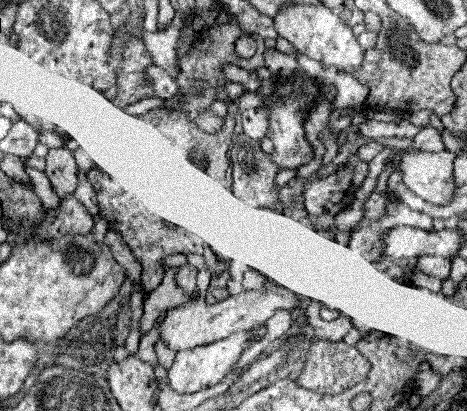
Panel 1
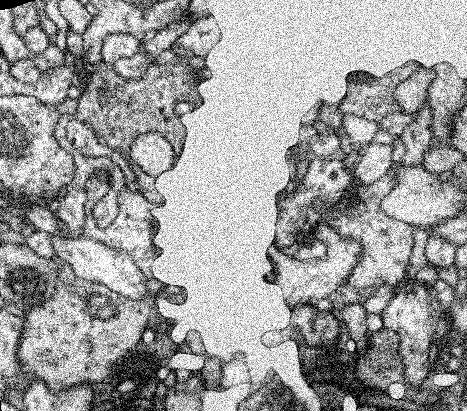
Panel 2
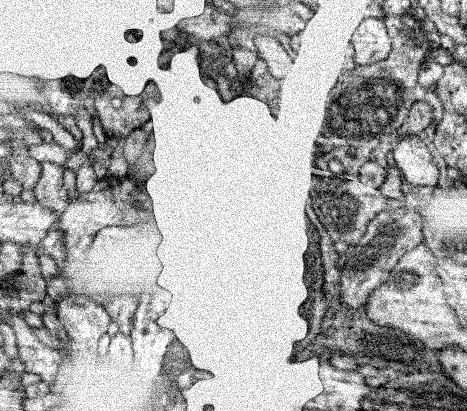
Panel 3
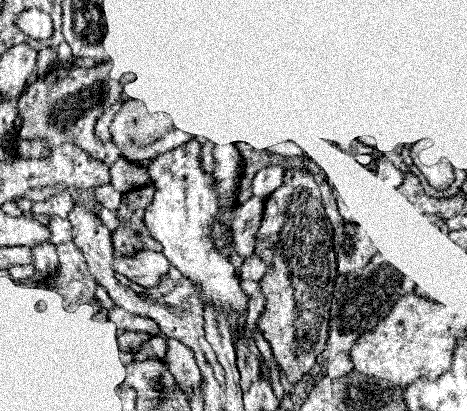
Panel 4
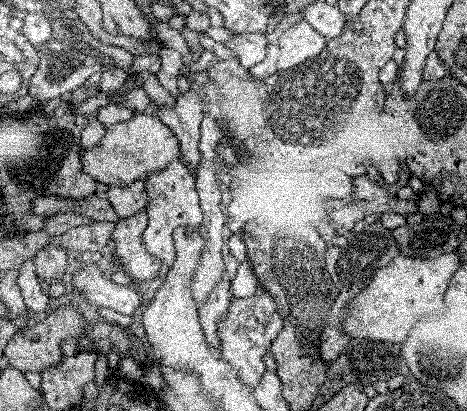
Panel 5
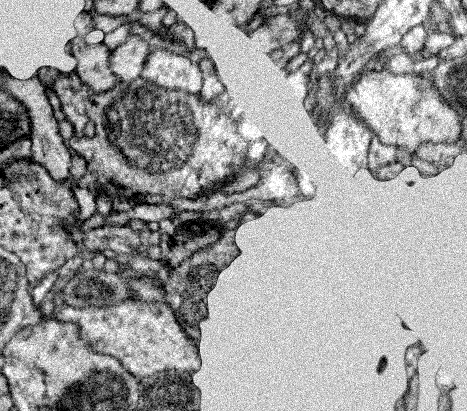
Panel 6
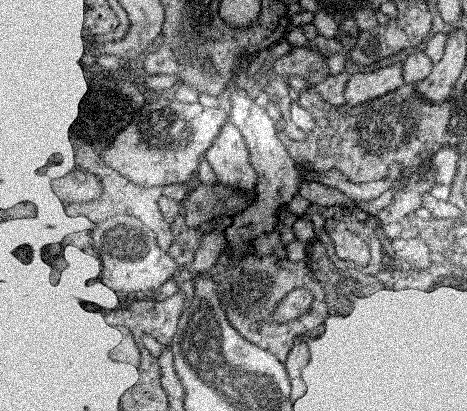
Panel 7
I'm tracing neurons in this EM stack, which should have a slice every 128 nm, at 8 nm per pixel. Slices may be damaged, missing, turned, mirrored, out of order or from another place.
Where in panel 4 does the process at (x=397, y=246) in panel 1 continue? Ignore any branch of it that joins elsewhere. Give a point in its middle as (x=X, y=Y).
(x=5, y=258)

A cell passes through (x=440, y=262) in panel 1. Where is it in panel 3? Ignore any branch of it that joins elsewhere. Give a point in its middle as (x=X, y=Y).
(x=7, y=262)

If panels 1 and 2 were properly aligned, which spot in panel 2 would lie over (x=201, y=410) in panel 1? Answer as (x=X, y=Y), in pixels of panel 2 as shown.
(x=251, y=404)

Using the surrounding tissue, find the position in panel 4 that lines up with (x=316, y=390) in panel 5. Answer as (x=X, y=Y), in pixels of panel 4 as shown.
(x=308, y=382)

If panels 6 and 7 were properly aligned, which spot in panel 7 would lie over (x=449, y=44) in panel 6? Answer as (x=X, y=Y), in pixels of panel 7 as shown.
(x=142, y=77)

